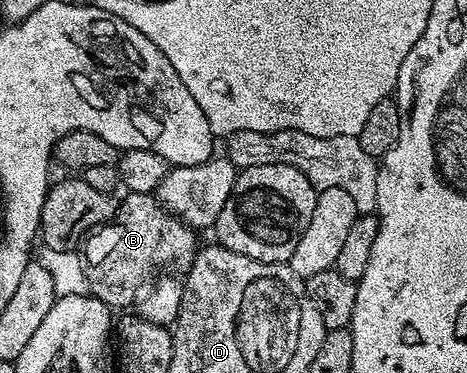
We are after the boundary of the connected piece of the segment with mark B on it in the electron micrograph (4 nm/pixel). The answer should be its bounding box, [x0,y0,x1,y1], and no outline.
[83,192,199,311]

